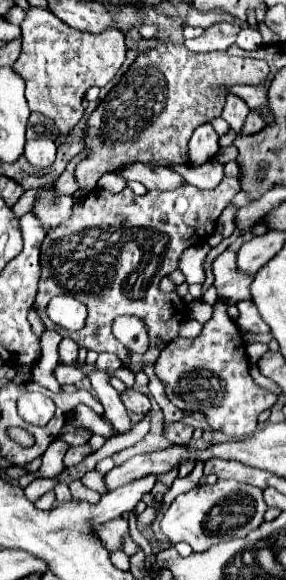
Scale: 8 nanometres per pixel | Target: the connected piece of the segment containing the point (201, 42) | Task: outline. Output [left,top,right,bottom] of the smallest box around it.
[185,21,241,53]

